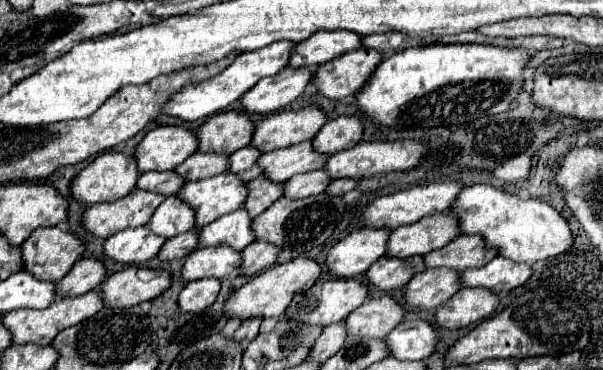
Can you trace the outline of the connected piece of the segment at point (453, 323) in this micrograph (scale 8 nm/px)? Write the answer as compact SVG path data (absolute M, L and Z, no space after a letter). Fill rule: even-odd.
M462 288L444 306L434 310L434 326L458 330L488 318L498 306L498 296L486 288Z

